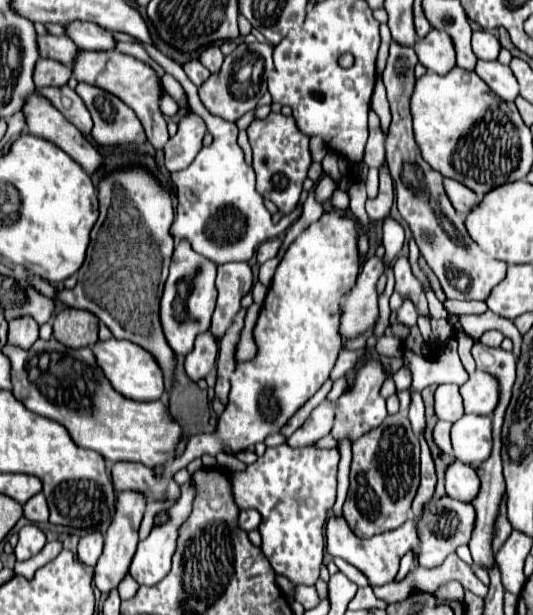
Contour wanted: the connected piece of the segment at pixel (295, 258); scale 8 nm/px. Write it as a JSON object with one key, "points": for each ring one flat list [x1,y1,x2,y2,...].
{"points":[[324,213,300,233,274,273,254,327,258,353,254,359,236,365,228,405,218,419,216,433,192,437,186,451,164,467,166,475,172,477,204,453,218,455,224,447,232,449,232,453,252,449,258,441,278,433,324,385,342,351,342,339,336,335,336,325,340,323,338,305,354,285,358,271,358,223,350,213]]}

